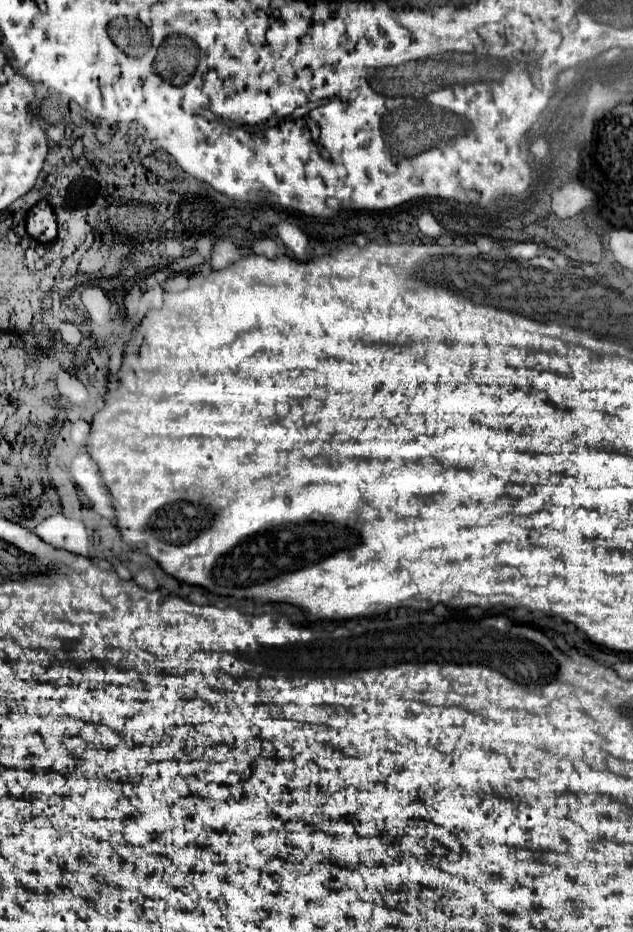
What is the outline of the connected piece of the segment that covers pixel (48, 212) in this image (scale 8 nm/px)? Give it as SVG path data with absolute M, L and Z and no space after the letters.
M43 200L27 216L27 232L39 242L39 244L49 244L57 238L57 222L51 206Z

